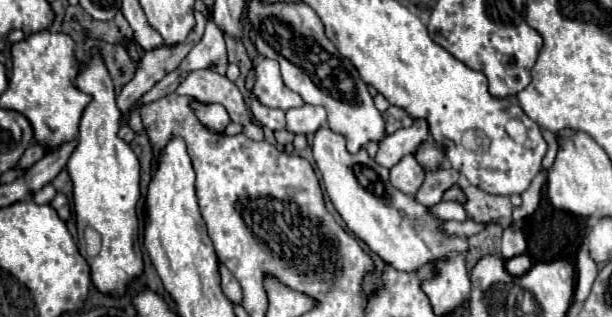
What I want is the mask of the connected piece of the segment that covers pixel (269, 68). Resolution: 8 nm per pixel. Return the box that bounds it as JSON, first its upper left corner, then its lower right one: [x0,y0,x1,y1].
[253,58,305,110]

